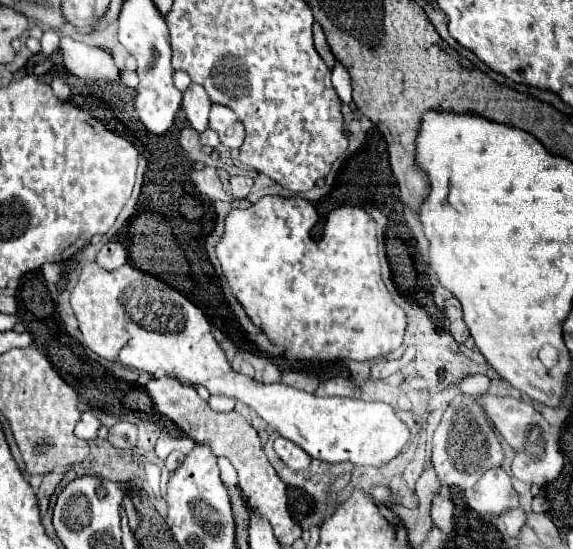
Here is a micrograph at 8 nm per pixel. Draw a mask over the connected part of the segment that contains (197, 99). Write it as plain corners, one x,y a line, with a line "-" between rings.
192,83
186,91
184,91
184,99
182,99
182,109
186,113
186,119
190,121
190,125
196,131
204,131
208,127
208,111
210,111
212,101
208,99
208,93

